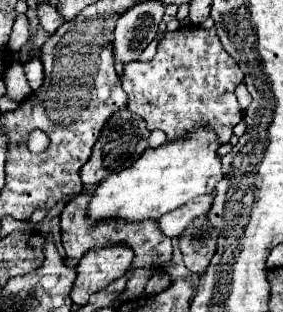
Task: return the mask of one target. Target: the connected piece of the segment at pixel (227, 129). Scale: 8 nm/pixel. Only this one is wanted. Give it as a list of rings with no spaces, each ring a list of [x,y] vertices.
[[[194,25],[180,27],[178,31],[166,33],[166,37],[158,43],[158,51],[154,59],[148,63],[130,63],[128,67],[124,67],[124,75],[121,78],[122,88],[128,93],[128,107],[146,121],[150,131],[162,129],[168,135],[168,139],[180,141],[186,139],[194,129],[208,127],[218,135],[220,145],[230,141],[234,125],[238,125],[242,119],[242,109],[234,95],[236,85],[242,81],[244,81],[244,73],[238,67],[236,59],[232,59],[224,51],[216,29],[214,27],[204,29]]]

